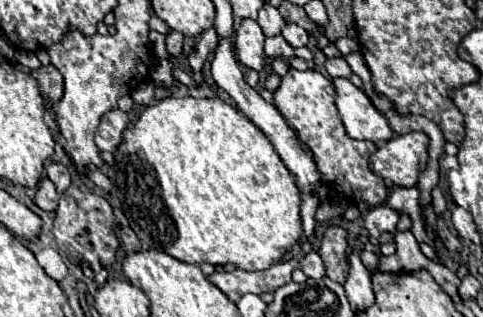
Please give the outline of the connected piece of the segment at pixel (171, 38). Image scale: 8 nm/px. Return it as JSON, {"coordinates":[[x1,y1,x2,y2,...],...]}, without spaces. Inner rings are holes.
{"coordinates":[[170,31,166,35,166,47,168,47,168,53,170,55,180,55,182,53,182,41,184,41,184,35,178,33,178,31]]}

